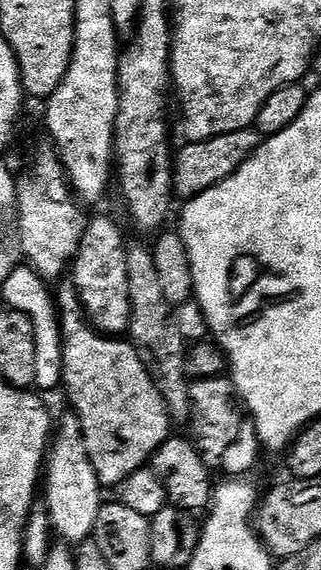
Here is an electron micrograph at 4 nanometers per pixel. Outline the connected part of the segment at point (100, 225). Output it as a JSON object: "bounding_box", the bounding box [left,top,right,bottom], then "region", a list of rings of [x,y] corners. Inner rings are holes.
{"bounding_box":[72,216,132,335],"region":[[[91,216],[86,222],[84,239],[72,262],[72,284],[78,290],[90,324],[99,333],[122,335],[130,328],[132,303],[128,295],[128,238],[110,217]]]}

